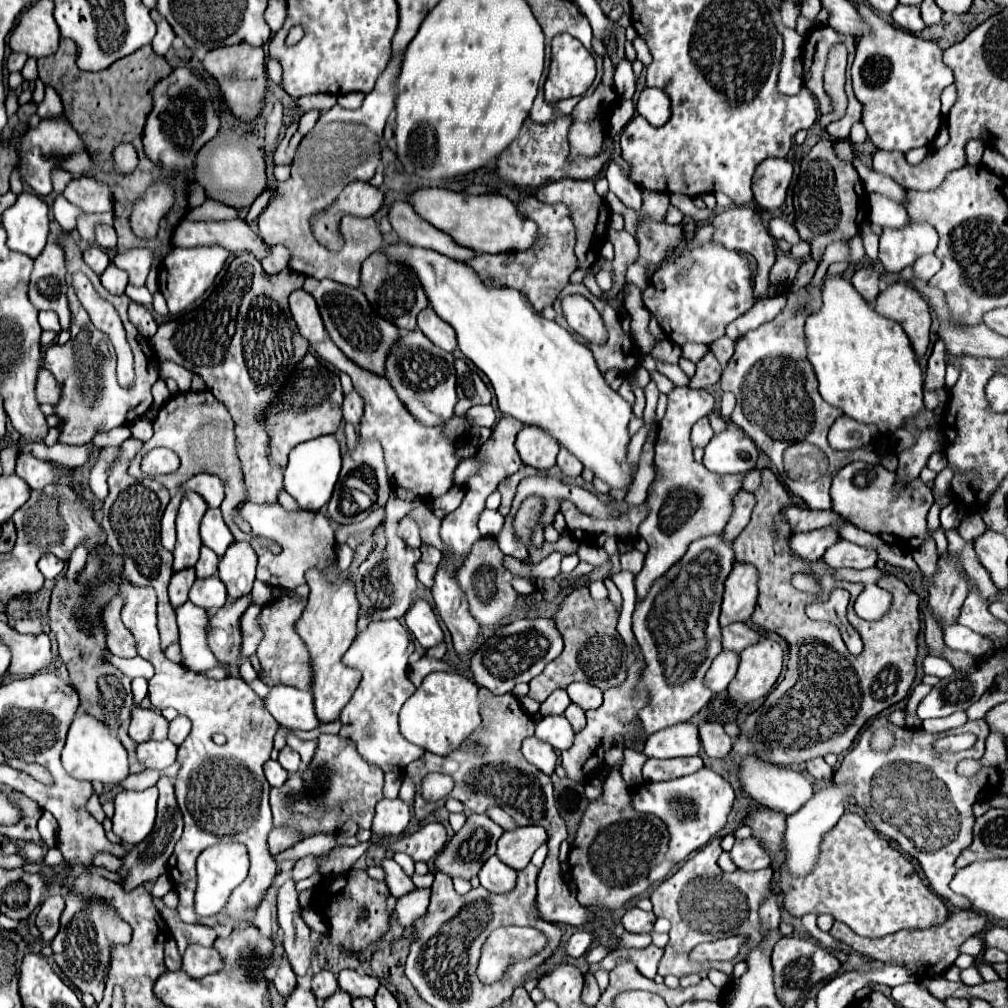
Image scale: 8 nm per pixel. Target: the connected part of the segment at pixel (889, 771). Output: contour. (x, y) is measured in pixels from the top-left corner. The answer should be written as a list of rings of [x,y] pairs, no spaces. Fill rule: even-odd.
[[[886,716],[874,718],[864,732],[860,734],[856,746],[848,750],[840,768],[834,774],[834,782],[852,780],[854,786],[854,800],[866,812],[872,826],[888,840],[894,840],[906,854],[914,856],[928,880],[928,886],[944,900],[948,900],[954,908],[962,910],[964,898],[950,890],[950,880],[956,874],[954,862],[962,850],[966,850],[972,842],[972,826],[974,814],[972,806],[978,798],[988,798],[990,790],[1000,788],[1002,776],[996,768],[982,766],[974,776],[960,776],[956,766],[964,758],[980,760],[984,754],[984,742],[990,734],[984,720],[968,720],[958,732],[972,732],[978,736],[978,742],[972,750],[960,754],[946,754],[934,756],[932,742],[938,738],[936,734],[926,732],[924,728],[892,728],[896,736],[896,746],[892,750],[876,754],[870,750],[870,734],[878,728],[888,724]],[[996,776],[996,780],[992,780]]]

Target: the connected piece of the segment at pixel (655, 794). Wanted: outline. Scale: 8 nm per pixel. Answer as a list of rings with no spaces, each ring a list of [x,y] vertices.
[[[702,768],[694,774],[666,782],[644,782],[632,790],[636,790],[632,796],[632,808],[648,812],[666,824],[670,832],[666,858],[670,862],[682,862],[688,854],[708,844],[710,838],[726,826],[726,818],[734,802],[732,786],[712,768]]]

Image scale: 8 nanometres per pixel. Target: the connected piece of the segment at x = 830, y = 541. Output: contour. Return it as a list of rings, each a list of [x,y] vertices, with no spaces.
[[[840,518],[840,522],[812,530],[812,532],[800,532],[792,536],[792,550],[794,554],[798,554],[804,560],[818,560],[822,558],[822,554],[834,546],[840,540],[840,526],[848,524],[846,518]]]

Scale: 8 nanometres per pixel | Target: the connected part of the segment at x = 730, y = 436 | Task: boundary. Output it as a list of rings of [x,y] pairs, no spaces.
[[[728,424],[726,430],[714,434],[704,448],[704,466],[716,474],[740,474],[756,468],[758,448],[750,436],[736,424]]]

